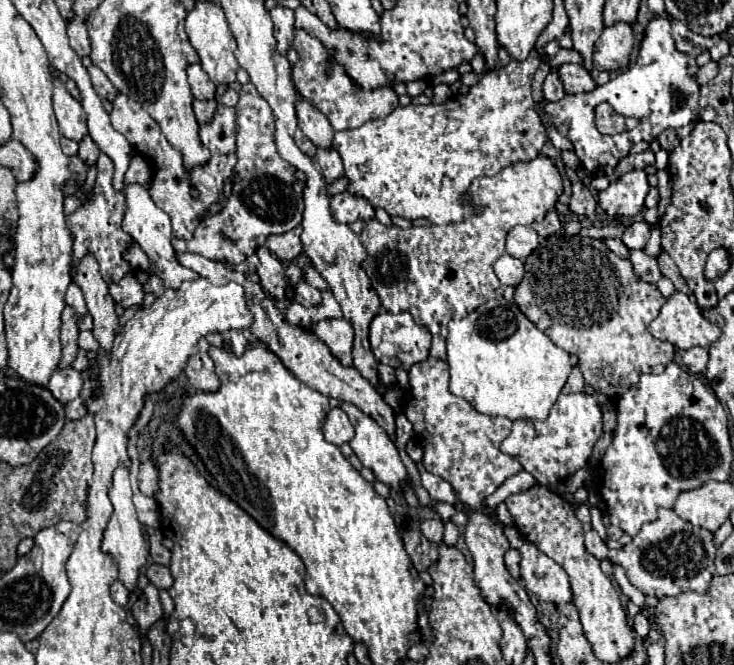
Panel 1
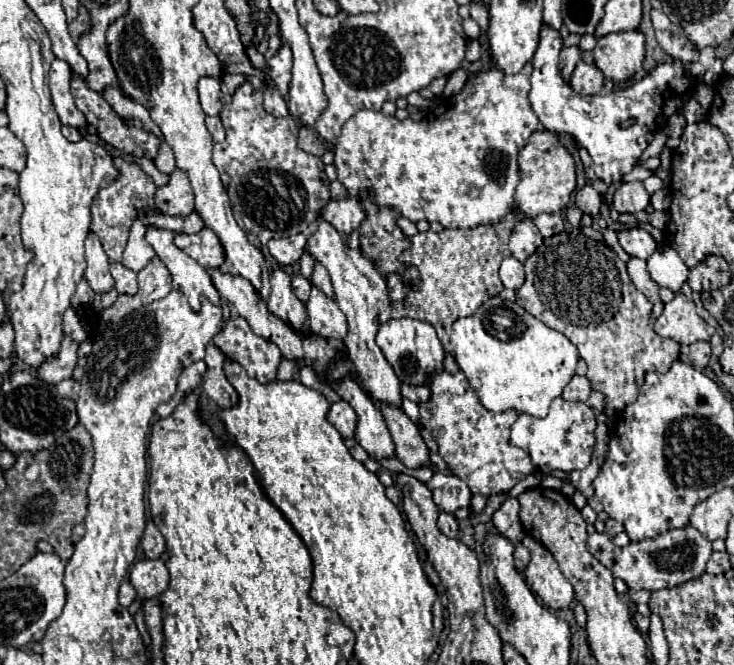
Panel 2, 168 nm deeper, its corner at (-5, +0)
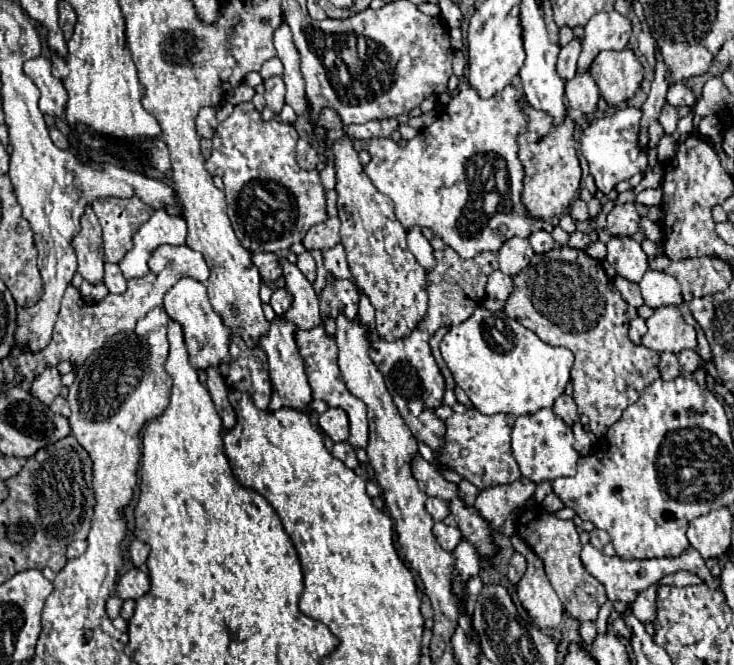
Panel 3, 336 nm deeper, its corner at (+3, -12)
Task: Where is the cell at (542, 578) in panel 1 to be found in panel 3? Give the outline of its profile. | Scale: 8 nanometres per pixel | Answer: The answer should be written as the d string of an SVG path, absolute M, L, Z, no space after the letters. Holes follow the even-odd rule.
M518 534L512 536L512 546L528 560L528 570L516 586L518 600L540 630L556 628L562 620L564 606L544 572L542 560L532 552L532 548L528 548L528 544Z

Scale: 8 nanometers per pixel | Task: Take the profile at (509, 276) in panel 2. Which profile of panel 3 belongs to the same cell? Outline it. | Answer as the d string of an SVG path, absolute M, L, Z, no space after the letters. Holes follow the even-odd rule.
M494 270L494 272L488 276L488 282L486 282L486 294L488 294L490 298L506 300L506 298L512 294L512 290L514 290L512 278L506 276L504 272Z

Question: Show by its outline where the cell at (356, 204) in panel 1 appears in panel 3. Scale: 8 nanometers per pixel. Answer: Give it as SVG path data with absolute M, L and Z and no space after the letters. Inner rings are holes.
M328 218L326 222L312 226L306 232L302 244L306 246L306 250L322 250L324 252L324 250L328 250L328 248L332 248L340 242L338 228L340 228L340 220L338 218Z

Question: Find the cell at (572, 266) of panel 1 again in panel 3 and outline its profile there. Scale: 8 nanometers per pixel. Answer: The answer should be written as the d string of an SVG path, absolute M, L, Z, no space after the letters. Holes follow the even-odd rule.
M556 246L550 252L536 254L528 268L514 276L514 292L506 300L504 312L514 320L520 320L528 330L536 332L540 340L552 346L564 346L574 352L576 360L570 370L570 380L574 384L574 400L578 414L590 418L590 430L602 438L604 432L622 416L626 406L638 400L638 394L660 378L658 360L660 354L644 346L634 346L628 338L628 324L636 318L636 308L628 306L620 292L616 292L612 280L606 276L602 264L590 258L584 250L574 250L570 246Z

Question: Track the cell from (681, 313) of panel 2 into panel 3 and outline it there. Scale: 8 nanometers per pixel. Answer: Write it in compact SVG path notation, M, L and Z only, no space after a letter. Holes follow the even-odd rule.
M660 306L654 314L646 320L648 332L642 336L642 344L656 352L674 352L680 354L682 350L694 350L696 344L696 330L686 324L678 306Z

